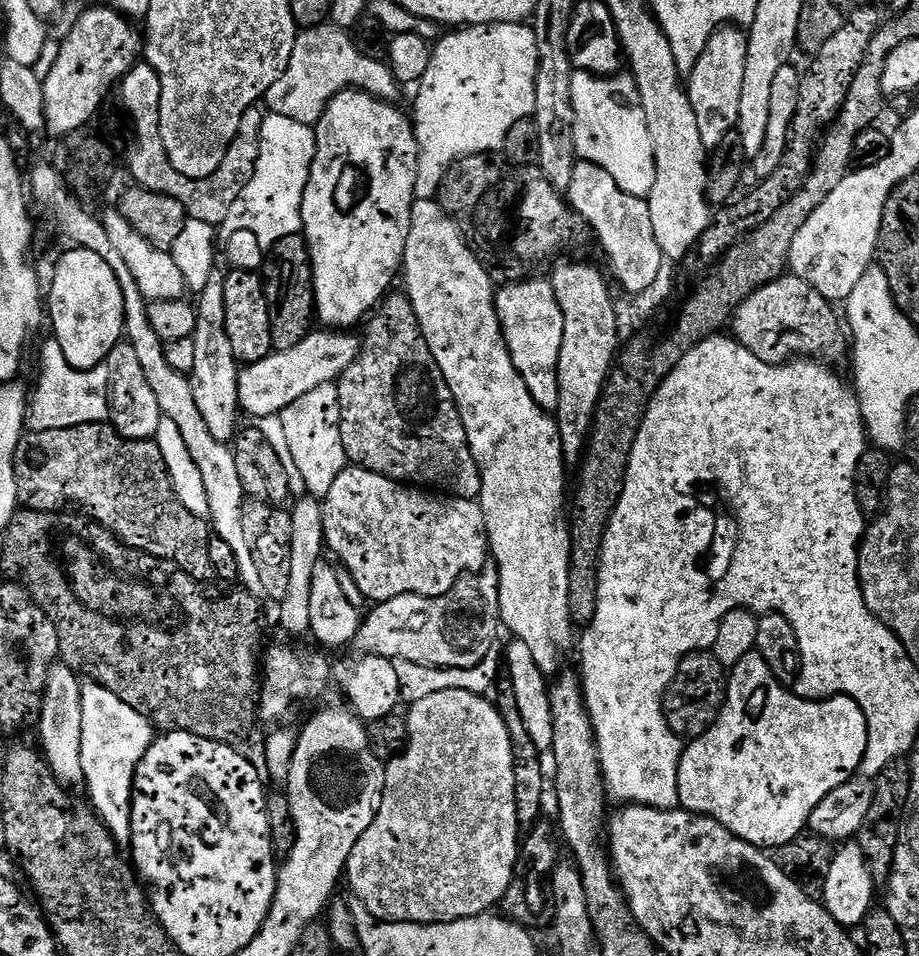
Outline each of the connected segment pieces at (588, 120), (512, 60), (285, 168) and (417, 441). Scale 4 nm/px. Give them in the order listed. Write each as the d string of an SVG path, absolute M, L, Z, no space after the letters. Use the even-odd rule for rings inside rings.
M577 71L572 78L574 98L574 142L580 160L589 160L606 170L626 194L647 198L654 186L656 163L650 142L650 130L633 105L637 103L636 84L631 75L593 76ZM632 104L632 108L630 105Z
M531 23L510 25L470 25L449 31L436 44L420 89L416 92L416 109L410 112L416 141L420 147L416 171L416 200L431 200L440 191L448 167L463 156L496 154L503 149L506 134L514 122L534 117L534 90L538 74L538 42Z
M265 115L256 169L234 206L230 206L230 214L226 214L222 225L223 235L227 237L238 230L250 230L266 250L282 238L297 235L304 226L300 211L315 153L313 125L294 122L285 116Z
M389 294L380 301L378 307L371 313L367 321L368 329L362 335L360 354L356 361L340 375L336 389L340 395L340 433L342 434L342 446L346 450L349 461L355 467L365 468L374 474L382 474L391 480L399 480L401 484L419 486L424 490L435 490L440 494L455 496L457 500L476 500L482 490L482 478L478 466L474 462L474 454L468 445L466 430L462 426L462 418L458 406L454 402L454 394L450 394L450 386L446 386L446 378L442 370L438 370L438 362L434 362L434 354L430 354L428 343L424 341L424 335L420 333L420 327L416 321L414 308L407 295Z

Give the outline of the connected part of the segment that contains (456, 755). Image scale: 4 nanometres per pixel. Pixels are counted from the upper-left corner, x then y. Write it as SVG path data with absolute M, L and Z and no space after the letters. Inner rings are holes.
M448 689L427 695L421 701L414 701L406 712L408 722L408 745L399 756L387 761L384 773L386 786L382 794L382 806L370 822L370 830L358 838L354 850L348 859L346 884L352 887L355 899L376 920L386 924L449 924L455 920L465 920L471 916L485 915L501 903L508 887L516 874L517 856L522 843L522 825L518 822L518 810L514 798L514 758L512 757L512 739L506 730L506 722L499 708L487 695L470 693L468 690Z

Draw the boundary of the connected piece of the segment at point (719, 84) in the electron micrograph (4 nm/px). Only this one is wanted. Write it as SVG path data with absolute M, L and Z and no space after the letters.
M739 27L718 28L706 42L706 50L686 76L688 101L698 118L698 134L702 134L705 149L713 150L738 122L738 105L742 99L742 78L746 74L747 35Z

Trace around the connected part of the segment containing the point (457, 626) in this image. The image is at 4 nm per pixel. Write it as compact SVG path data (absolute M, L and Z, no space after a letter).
M485 566L475 574L462 577L446 594L441 596L415 596L406 594L398 598L379 601L372 613L360 621L358 634L352 639L351 647L357 648L360 656L381 656L387 660L405 659L418 666L436 668L472 668L482 663L496 647L496 639L502 633L498 586L500 579L495 567Z

